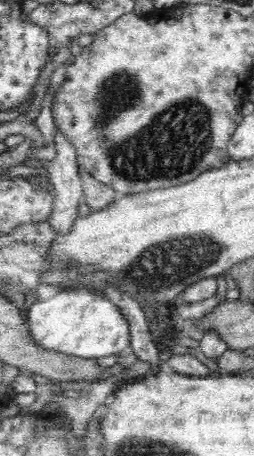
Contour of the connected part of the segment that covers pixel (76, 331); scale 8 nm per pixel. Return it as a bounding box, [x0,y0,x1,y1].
[27,290,130,359]

